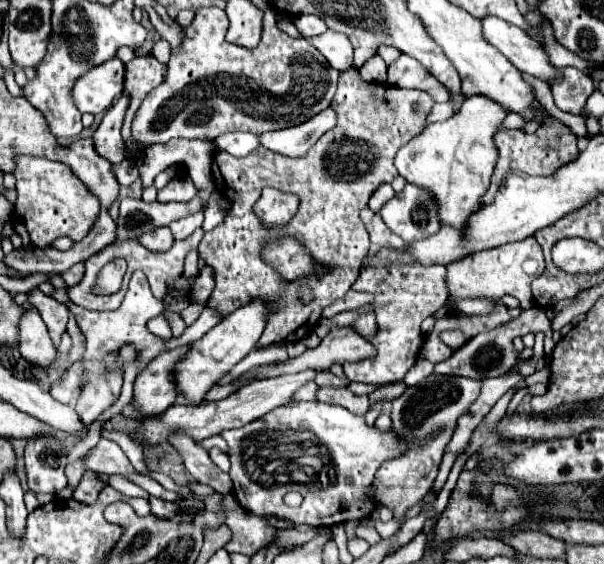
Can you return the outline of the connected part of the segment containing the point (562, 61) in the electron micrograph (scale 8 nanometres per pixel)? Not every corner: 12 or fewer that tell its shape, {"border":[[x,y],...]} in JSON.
{"border":[[544,22],[540,34],[544,48],[558,68],[572,66],[588,70],[586,62],[554,40],[550,22]]}

